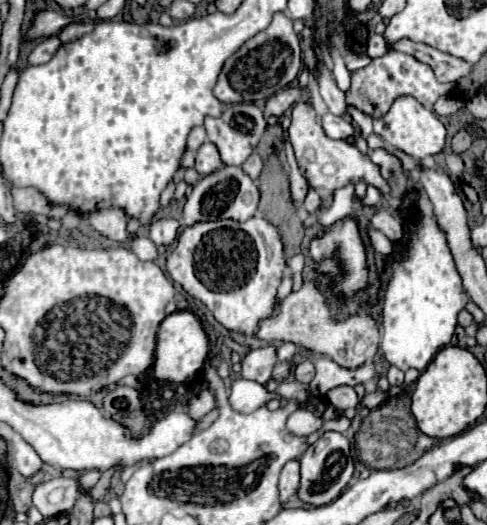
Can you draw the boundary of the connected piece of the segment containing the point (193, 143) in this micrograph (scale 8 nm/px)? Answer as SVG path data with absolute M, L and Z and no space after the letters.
M194 127L192 131L190 131L190 135L188 135L188 151L192 151L192 153L196 153L198 151L198 147L202 145L202 143L206 143L206 131L202 129L202 127Z

